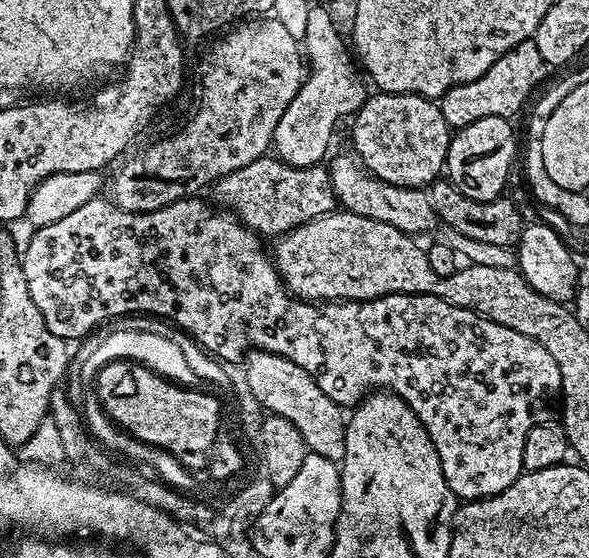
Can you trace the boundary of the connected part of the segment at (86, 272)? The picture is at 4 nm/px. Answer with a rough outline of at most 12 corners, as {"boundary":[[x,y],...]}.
{"boundary":[[214,203],[31,232],[45,326],[170,318],[414,410],[460,501],[523,475],[553,354],[436,296],[291,295]]}

